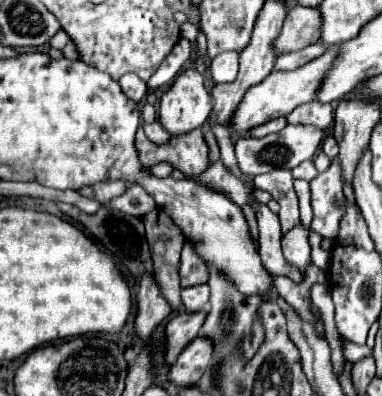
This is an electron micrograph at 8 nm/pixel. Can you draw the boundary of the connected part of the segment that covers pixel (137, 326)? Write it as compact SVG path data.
M150 275L140 279L140 289L136 295L136 317L134 317L134 331L140 341L146 341L156 325L160 325L172 311L166 299L160 293L160 287Z

